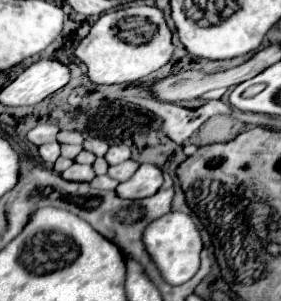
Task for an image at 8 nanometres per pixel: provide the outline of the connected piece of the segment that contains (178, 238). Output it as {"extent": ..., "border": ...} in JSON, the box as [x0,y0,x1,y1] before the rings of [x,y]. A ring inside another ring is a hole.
{"extent":[144,211,204,285],"border":[[[172,211],[170,215],[164,215],[162,219],[156,219],[144,231],[144,243],[146,243],[148,253],[156,261],[162,277],[170,285],[182,285],[182,283],[190,281],[198,273],[198,269],[200,269],[200,253],[204,249],[204,243],[202,243],[202,235],[200,235],[200,231],[198,231],[198,227],[196,227],[196,223],[192,221],[190,215]]]}

